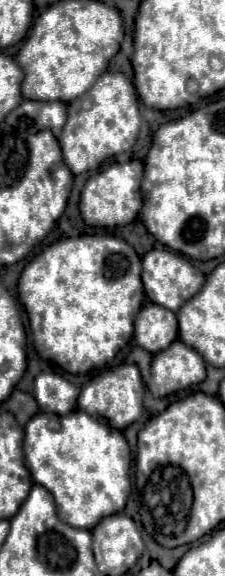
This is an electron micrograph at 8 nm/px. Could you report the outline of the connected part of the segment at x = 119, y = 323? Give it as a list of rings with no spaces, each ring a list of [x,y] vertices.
[[[111,234],[63,238],[43,250],[25,266],[17,284],[19,300],[27,310],[33,344],[39,356],[51,360],[69,374],[87,374],[111,363],[117,352],[133,338],[133,320],[145,300],[141,271],[137,252],[123,238]]]

